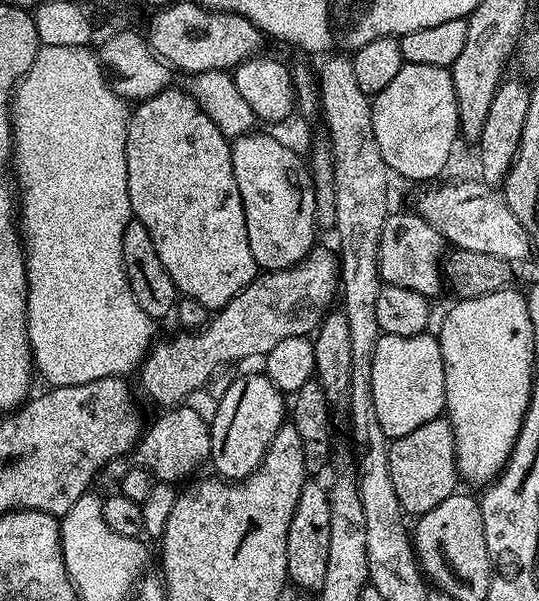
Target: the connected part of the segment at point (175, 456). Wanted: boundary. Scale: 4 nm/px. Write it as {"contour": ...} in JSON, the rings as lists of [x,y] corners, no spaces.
{"contour":[[[189,404],[176,405],[162,411],[155,422],[142,433],[135,448],[138,463],[147,469],[160,483],[178,484],[193,473],[204,461],[210,459],[212,440],[211,429],[206,417],[189,407]]]}

